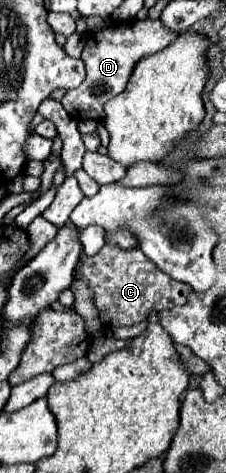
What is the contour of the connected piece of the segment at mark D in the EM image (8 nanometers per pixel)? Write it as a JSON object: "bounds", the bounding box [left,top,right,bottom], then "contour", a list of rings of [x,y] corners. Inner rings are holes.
{"bounds":[61,19,177,121],"contour":[[[133,19],[131,25],[109,25],[99,31],[89,31],[83,35],[83,51],[81,51],[81,61],[85,63],[87,77],[85,81],[77,87],[65,93],[61,99],[63,109],[75,119],[75,121],[85,121],[85,119],[103,119],[103,105],[113,99],[115,95],[123,93],[127,87],[127,81],[135,69],[135,65],[153,55],[163,51],[169,43],[177,39],[177,31],[169,31],[163,27],[161,19],[145,19],[137,21]]]}

